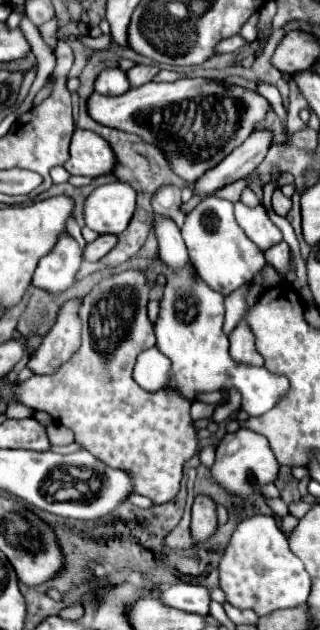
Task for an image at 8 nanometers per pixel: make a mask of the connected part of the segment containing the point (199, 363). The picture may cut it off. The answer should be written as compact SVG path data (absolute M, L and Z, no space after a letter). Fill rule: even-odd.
M160 256L152 258L150 268L166 278L164 296L160 300L160 314L154 324L156 346L172 360L172 388L178 388L188 400L196 392L216 392L222 388L238 388L242 394L242 410L250 416L260 416L276 406L280 396L288 390L284 376L270 374L266 368L238 364L228 354L228 338L222 334L224 296L212 290L192 270L168 270Z

